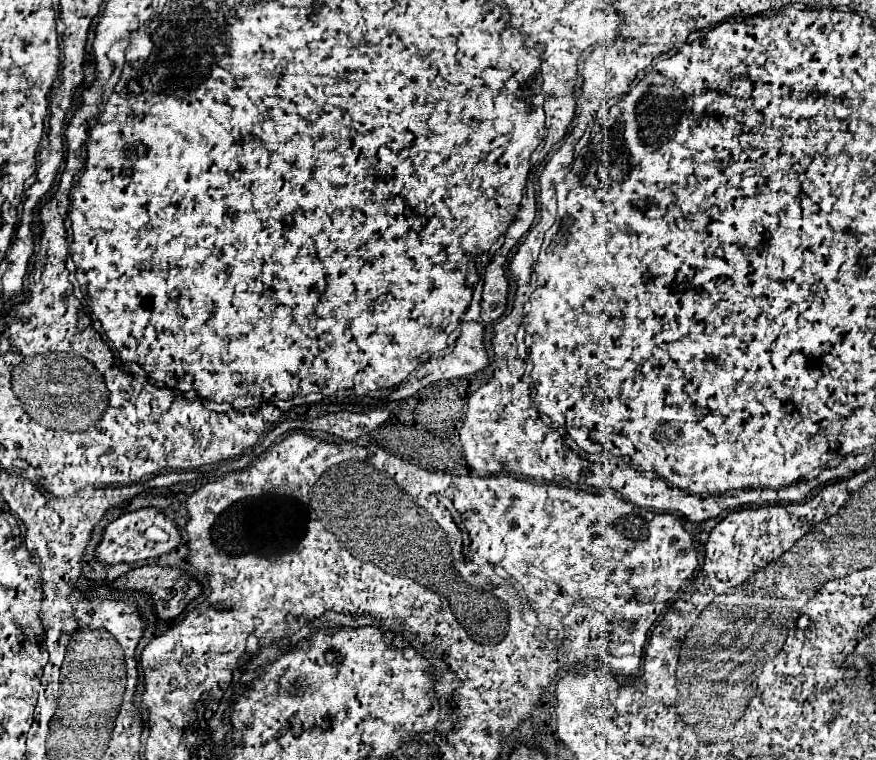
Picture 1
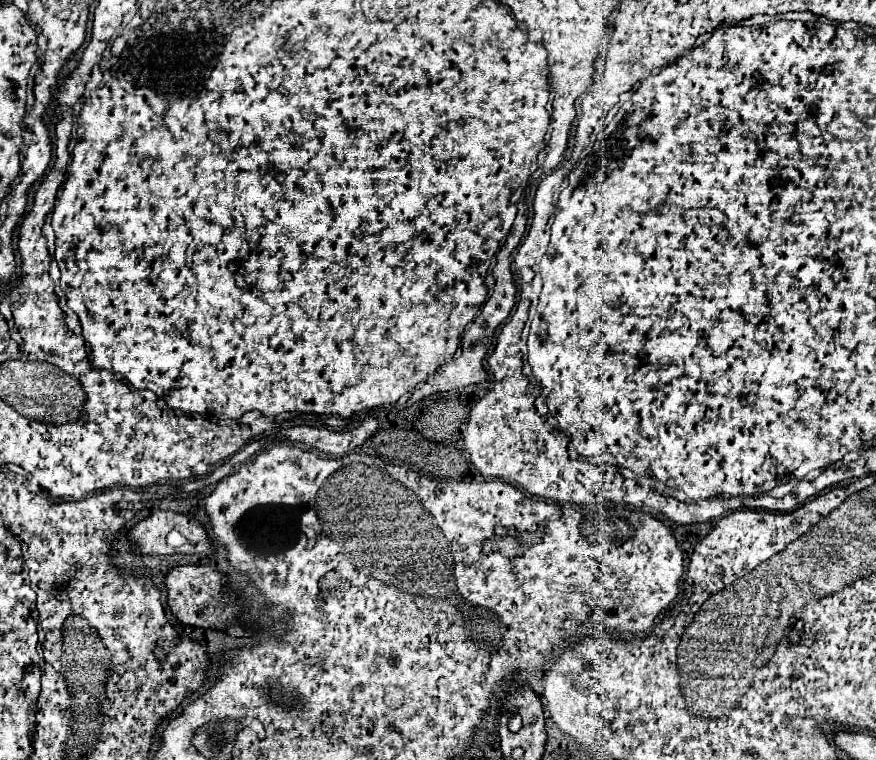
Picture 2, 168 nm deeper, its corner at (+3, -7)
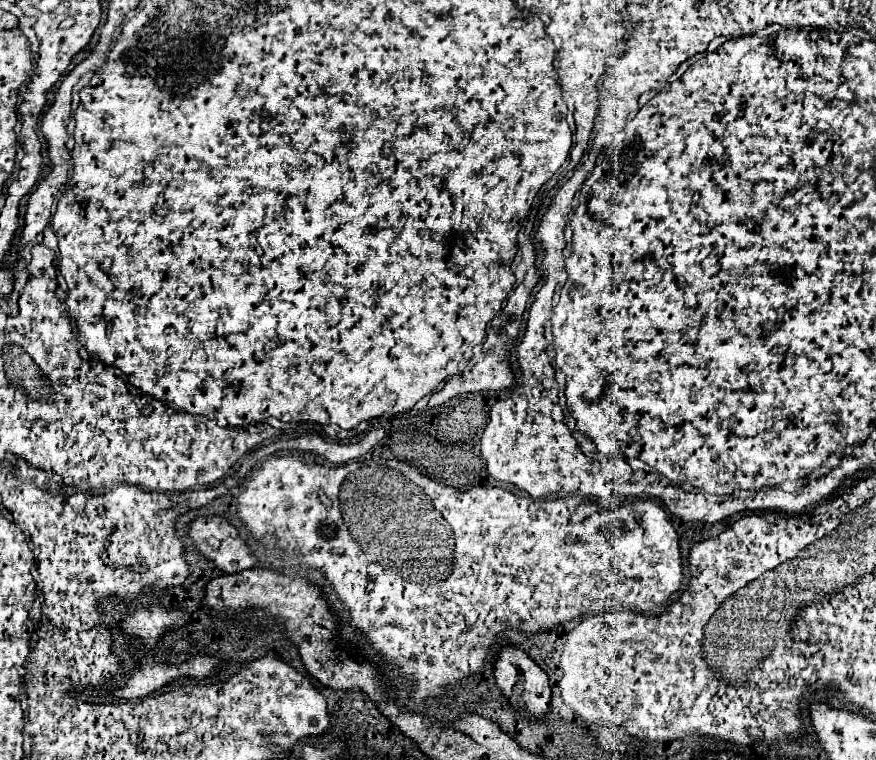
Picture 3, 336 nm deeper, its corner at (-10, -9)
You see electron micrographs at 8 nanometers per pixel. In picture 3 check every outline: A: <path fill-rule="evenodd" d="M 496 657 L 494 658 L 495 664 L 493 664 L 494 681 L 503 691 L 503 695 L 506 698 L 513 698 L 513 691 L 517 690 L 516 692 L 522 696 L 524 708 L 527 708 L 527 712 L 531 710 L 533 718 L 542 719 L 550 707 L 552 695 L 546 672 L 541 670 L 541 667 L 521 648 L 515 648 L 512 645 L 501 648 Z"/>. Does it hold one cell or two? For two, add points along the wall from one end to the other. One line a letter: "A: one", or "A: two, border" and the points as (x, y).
A: one

